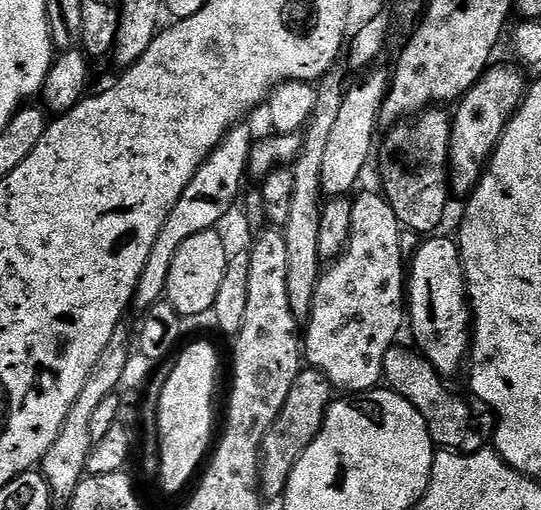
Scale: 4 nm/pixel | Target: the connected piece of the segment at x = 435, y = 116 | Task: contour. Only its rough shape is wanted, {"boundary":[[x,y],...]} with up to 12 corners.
{"boundary":[[430,108],[395,125],[383,195],[430,236],[450,199],[451,117]]}

